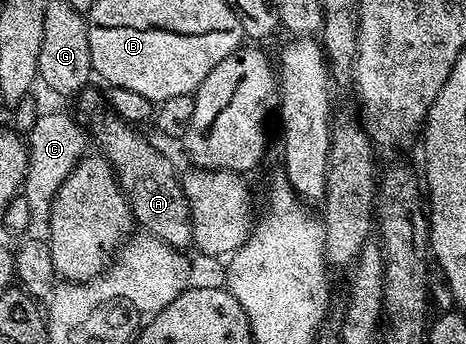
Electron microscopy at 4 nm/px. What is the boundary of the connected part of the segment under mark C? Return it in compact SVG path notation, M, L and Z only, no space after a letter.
M64 112L39 113L34 128L27 135L28 169L22 187L22 195L28 200L30 209L30 223L26 230L27 238L47 241L50 234L50 220L52 218L53 200L62 184L69 178L87 149L85 132L81 126Z

